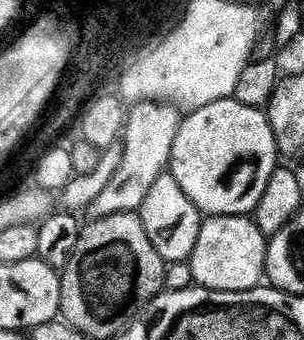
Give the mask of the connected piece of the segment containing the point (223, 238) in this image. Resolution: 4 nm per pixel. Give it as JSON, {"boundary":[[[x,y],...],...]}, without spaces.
{"boundary":[[[216,215],[207,218],[200,229],[196,249],[188,260],[195,284],[213,291],[240,293],[263,282],[266,273],[267,236],[253,218],[245,215]]]}

